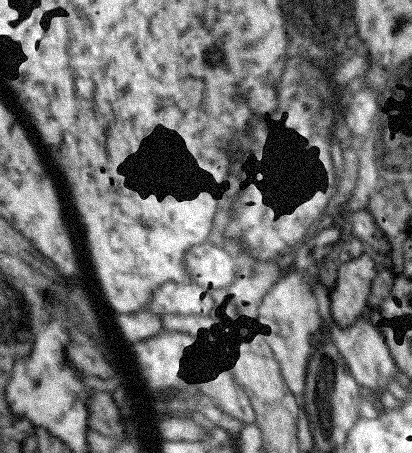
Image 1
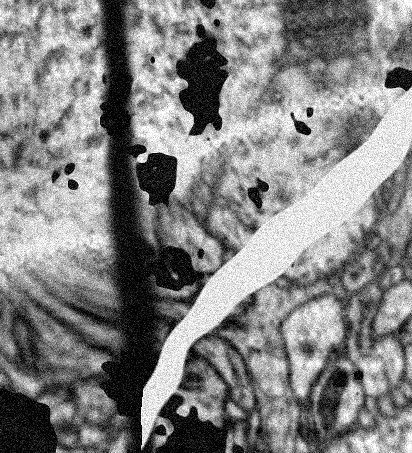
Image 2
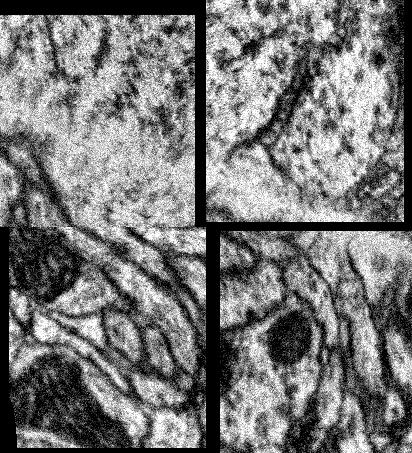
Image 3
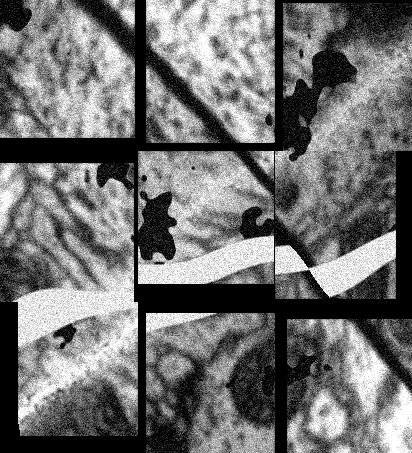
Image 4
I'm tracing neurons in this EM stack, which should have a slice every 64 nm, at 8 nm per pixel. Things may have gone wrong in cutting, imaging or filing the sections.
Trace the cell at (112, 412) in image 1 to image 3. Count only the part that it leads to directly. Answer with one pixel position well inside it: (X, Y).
(121, 331)

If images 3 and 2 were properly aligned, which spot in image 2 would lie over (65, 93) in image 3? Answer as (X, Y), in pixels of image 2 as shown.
(32, 147)

